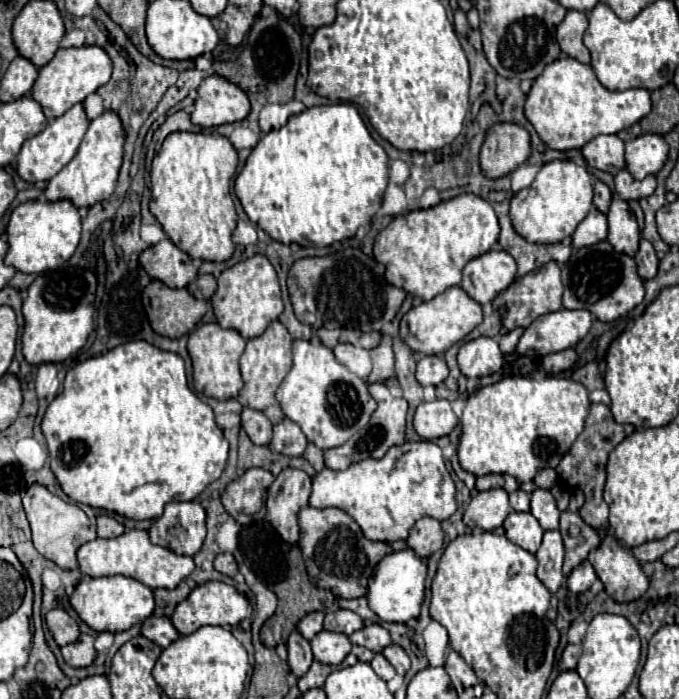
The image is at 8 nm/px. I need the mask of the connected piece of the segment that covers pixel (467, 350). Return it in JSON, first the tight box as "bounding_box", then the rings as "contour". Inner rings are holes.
{"bounding_box":[458,337,502,379],"contour":[[[478,337],[464,343],[458,351],[460,371],[468,379],[478,379],[484,375],[492,375],[502,367],[502,351],[492,337]]]}

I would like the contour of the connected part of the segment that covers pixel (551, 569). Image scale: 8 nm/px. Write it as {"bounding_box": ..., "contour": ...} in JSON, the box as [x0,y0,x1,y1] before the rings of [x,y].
{"bounding_box":[536,531,564,593],"contour":[[[546,531],[540,549],[536,551],[538,559],[538,579],[556,593],[562,585],[562,561],[564,561],[564,545],[560,531]]]}

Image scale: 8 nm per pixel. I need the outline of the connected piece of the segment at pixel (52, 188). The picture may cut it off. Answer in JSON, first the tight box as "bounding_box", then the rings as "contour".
{"bounding_box":[44,111,124,207],"contour":[[[104,111],[100,117],[96,117],[74,159],[56,175],[50,179],[44,195],[48,201],[58,201],[58,199],[70,199],[76,207],[92,207],[98,201],[108,199],[114,193],[120,165],[124,157],[124,129],[120,125],[120,117],[112,111]]]}

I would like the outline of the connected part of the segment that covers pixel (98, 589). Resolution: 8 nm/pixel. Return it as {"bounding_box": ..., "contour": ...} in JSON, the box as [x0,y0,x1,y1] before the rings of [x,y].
{"bounding_box":[70,575,154,631],"contour":[[[114,575],[114,577],[84,577],[72,597],[70,603],[74,607],[74,611],[78,613],[78,617],[92,627],[94,631],[124,631],[130,629],[136,623],[142,623],[146,617],[152,615],[154,611],[154,591],[146,585],[142,585],[136,579],[124,577],[124,575]]]}

